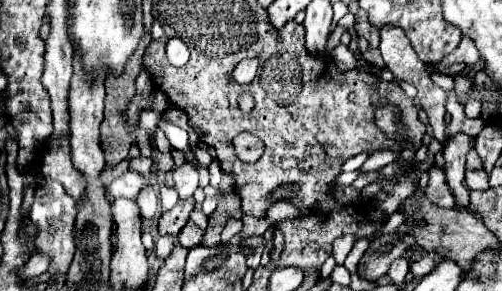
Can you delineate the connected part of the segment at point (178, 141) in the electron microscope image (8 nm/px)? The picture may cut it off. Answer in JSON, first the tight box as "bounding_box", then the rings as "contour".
{"bounding_box":[159,119,195,153],"contour":[[[159,119],[159,127],[165,131],[171,147],[181,149],[183,153],[195,153],[195,149],[193,149],[191,143],[189,143],[189,137],[187,137],[187,131],[185,131],[185,129],[175,127],[175,125],[171,125],[171,123],[163,121],[163,119]]]}

